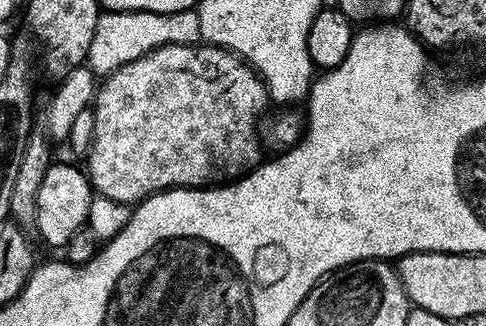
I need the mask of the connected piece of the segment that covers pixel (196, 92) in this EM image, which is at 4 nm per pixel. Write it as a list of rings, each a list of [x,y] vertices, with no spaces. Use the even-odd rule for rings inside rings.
[[[199,42],[197,44],[168,44],[144,53],[142,57],[120,66],[101,81],[93,101],[95,114],[95,134],[90,151],[85,157],[85,171],[90,177],[90,186],[97,195],[112,198],[112,202],[137,206],[155,192],[164,192],[168,188],[213,188],[227,182],[233,182],[258,167],[262,156],[262,144],[258,141],[258,119],[266,112],[266,104],[271,103],[270,93],[261,76],[246,63],[242,57],[226,48],[217,48],[215,44]]]

